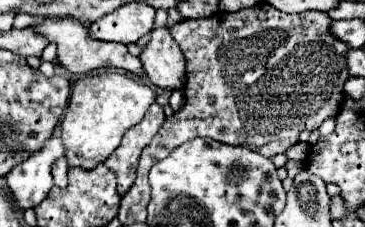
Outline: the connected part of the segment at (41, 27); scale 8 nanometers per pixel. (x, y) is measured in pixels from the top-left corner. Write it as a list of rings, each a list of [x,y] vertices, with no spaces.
[[[45,18],[41,24],[31,26],[31,30],[35,34],[41,34],[43,38],[47,38],[49,42],[55,42],[57,44],[57,60],[59,60],[59,64],[65,66],[73,74],[87,74],[91,70],[109,68],[109,66],[123,68],[123,70],[133,72],[133,74],[143,74],[141,60],[135,58],[135,56],[131,56],[125,44],[105,42],[105,40],[91,38],[89,36],[89,28],[85,24],[81,24],[79,20],[73,20],[73,18],[61,18],[61,20]]]

